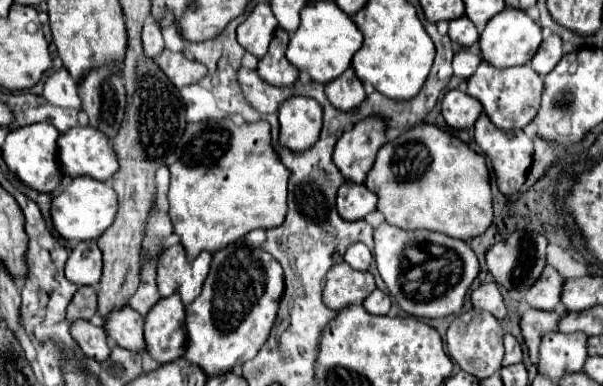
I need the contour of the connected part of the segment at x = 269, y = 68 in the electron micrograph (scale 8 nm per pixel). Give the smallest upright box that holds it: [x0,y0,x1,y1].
[259,30,299,86]

